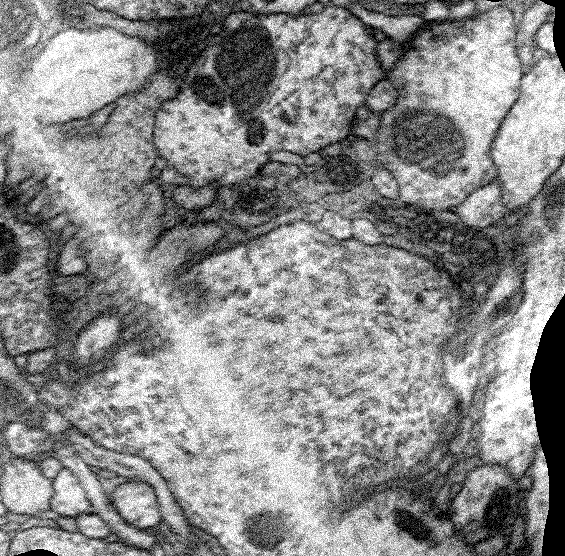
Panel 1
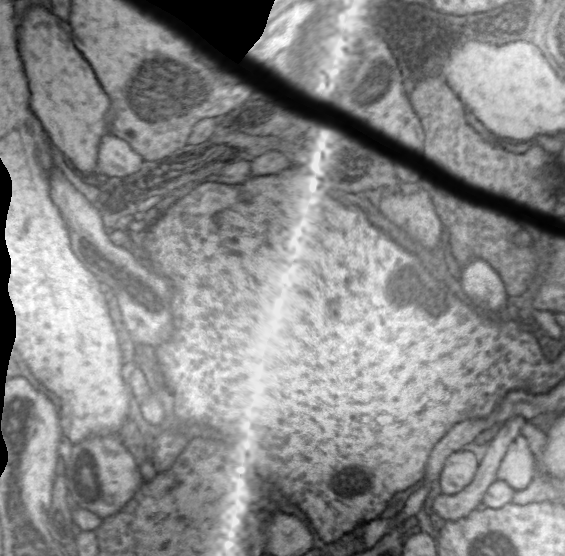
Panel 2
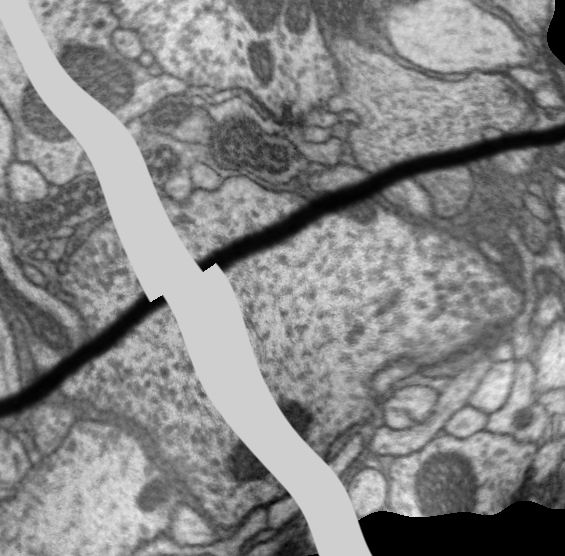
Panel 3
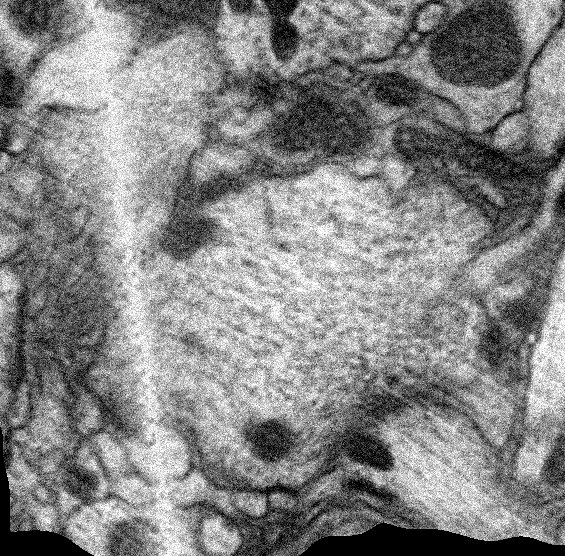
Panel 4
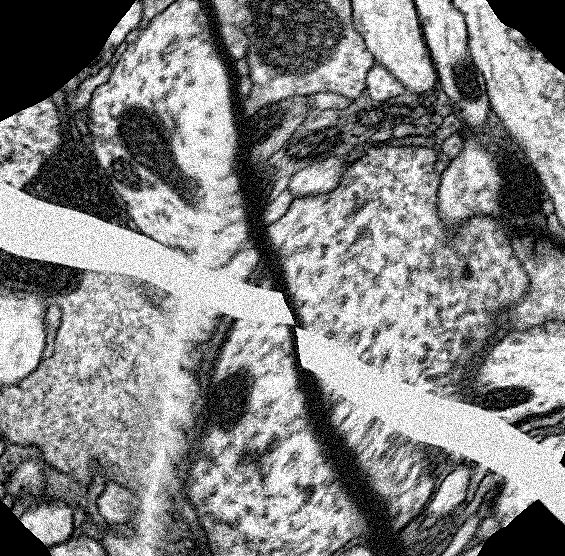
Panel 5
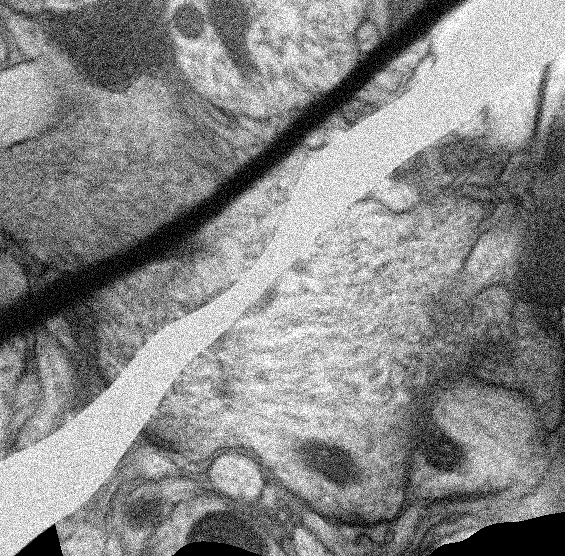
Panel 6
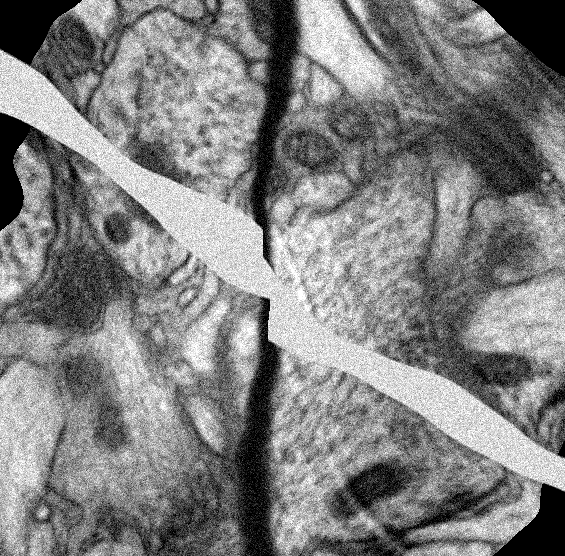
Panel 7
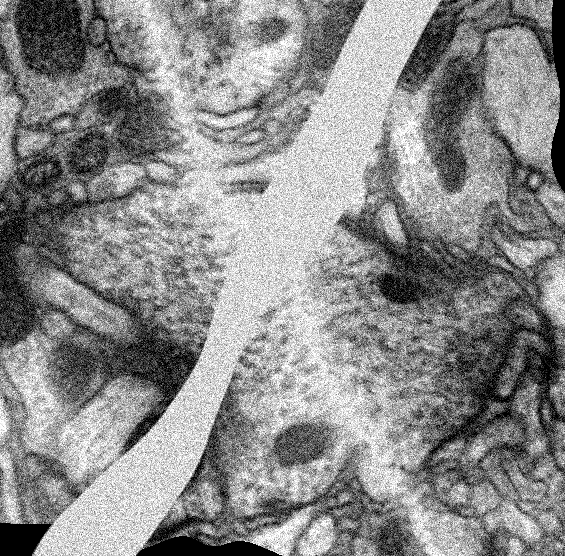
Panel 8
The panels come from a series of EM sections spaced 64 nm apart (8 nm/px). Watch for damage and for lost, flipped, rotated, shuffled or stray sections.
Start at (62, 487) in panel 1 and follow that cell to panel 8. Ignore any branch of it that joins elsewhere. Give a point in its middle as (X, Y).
(504, 431)

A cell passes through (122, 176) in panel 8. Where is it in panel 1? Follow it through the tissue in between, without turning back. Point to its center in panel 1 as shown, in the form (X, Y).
(365, 231)

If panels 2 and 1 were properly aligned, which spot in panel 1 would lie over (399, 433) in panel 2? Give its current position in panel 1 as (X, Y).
(204, 468)

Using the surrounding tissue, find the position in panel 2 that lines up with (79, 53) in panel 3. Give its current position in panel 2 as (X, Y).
(158, 56)

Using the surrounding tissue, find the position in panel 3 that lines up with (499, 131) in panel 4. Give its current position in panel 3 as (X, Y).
(43, 183)

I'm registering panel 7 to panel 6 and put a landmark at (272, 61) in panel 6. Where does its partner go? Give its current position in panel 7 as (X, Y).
(206, 157)

